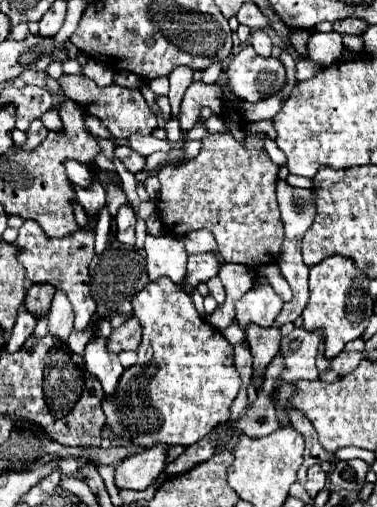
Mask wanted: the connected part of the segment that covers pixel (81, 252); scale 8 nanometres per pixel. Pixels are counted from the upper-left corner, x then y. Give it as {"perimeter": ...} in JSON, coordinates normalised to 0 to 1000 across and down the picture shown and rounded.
{"perimeter":[[[69,434],[64,446],[48,454],[48,517],[69,533],[69,552],[80,560],[133,560],[149,572],[164,572],[191,607],[196,607],[196,651],[228,651],[255,615],[255,596],[239,588],[239,540],[233,525],[249,509],[249,454],[207,454],[175,469],[122,469],[111,450],[95,438]]]}

